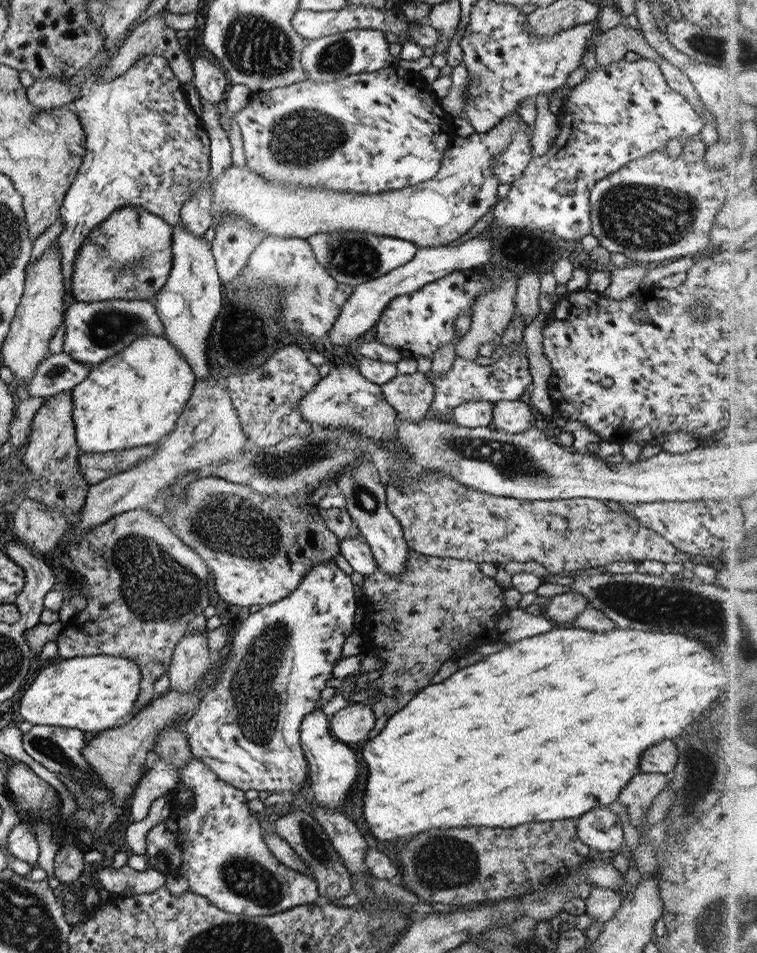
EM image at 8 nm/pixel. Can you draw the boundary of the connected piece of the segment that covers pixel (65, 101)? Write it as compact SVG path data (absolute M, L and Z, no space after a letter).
M47 78L47 80L34 80L26 89L29 104L37 110L53 110L57 106L69 105L74 100L73 91L67 89L65 80Z

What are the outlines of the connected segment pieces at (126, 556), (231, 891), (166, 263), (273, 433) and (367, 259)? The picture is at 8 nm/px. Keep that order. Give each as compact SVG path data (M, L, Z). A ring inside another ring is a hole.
M145 508L133 509L127 512L122 512L116 517L95 525L95 528L87 531L87 534L81 536L79 544L67 544L68 564L75 566L75 570L79 573L80 591L75 591L79 596L86 598L87 604L83 610L76 611L71 618L61 627L57 639L55 640L57 647L57 654L59 659L67 659L74 657L91 657L92 655L103 654L105 656L117 656L117 658L127 658L131 662L135 662L135 665L140 670L140 685L137 698L135 699L135 708L129 714L129 717L135 716L143 707L148 705L151 700L151 692L153 690L153 683L157 678L165 674L168 666L170 665L171 656L173 654L174 646L182 636L188 635L189 633L203 633L206 634L205 630L205 618L202 615L203 609L209 606L209 599L207 599L207 574L209 569L203 563L203 560L193 551L187 547L179 538L176 538L175 534L171 530L170 526L159 518L155 518L155 515L148 513Z
M192 756L185 764L184 767L178 772L178 782L184 784L186 788L191 791L193 800L190 800L188 805L177 805L177 801L172 802L172 812L166 818L165 821L159 822L150 828L145 835L145 844L147 845L147 856L161 856L167 858L167 862L173 866L175 872L179 872L183 878L187 881L188 890L202 896L207 899L207 902L211 903L215 908L234 915L245 915L248 917L260 917L269 916L270 914L277 914L284 910L289 910L294 906L301 906L302 904L311 904L320 901L317 892L317 883L310 880L307 875L303 875L296 870L290 870L283 863L279 862L278 859L271 854L268 846L263 842L260 834L259 821L257 818L250 814L250 810L247 807L246 800L251 794L246 793L242 790L232 787L230 784L223 782L207 765L204 765L200 760Z
M140 206L114 210L103 222L88 232L73 259L70 278L72 298L77 302L101 302L126 298L127 294L130 294L131 300L152 301L171 270L171 239L172 225L167 224L159 216L141 209ZM109 238L115 238L115 250L119 250L123 258L133 260L121 266L114 266L108 256L102 254L104 244L111 246Z
M287 344L273 351L262 365L242 373L229 373L226 376L225 389L229 393L233 408L236 410L242 431L252 445L267 448L277 444L286 436L304 436L312 431L314 424L303 420L298 406L299 401L319 382L317 367L306 357L306 351L295 344Z
M357 231L317 233L308 236L306 241L313 251L315 260L327 274L333 280L352 287L387 274L390 270L409 262L418 249L416 244L400 238Z

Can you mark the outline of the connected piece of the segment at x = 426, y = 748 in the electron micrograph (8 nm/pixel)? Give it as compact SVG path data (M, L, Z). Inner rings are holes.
M558 625L549 632L536 634L535 636L522 638L521 640L509 643L508 647L500 648L500 651L487 656L487 658L471 666L458 669L443 681L426 685L425 688L417 691L401 710L398 710L387 719L387 722L379 731L379 734L375 735L375 738L372 738L370 741L365 740L359 746L361 750L359 754L361 754L361 758L363 758L363 762L365 762L365 768L367 768L367 782L365 782L363 804L361 804L361 806L363 820L365 824L367 824L369 834L372 834L373 838L379 842L387 842L387 840L397 840L397 838L402 838L403 841L407 841L412 836L420 832L425 832L425 830L431 830L431 828L447 830L453 828L453 826L489 826L490 829L504 829L533 821L575 819L592 808L611 804L617 800L620 788L623 788L623 786L627 784L627 781L638 772L638 760L641 753L656 742L662 741L663 739L673 739L690 728L691 724L689 724L689 722L691 722L695 716L699 716L699 712L701 712L703 708L707 708L707 706L711 704L711 700L715 700L715 696L721 692L723 686L729 686L729 670L723 670L723 668L713 660L713 654L711 654L711 658L709 658L709 650L703 646L702 642L695 642L695 640L698 640L698 638L685 638L682 634L677 634L673 630L659 632L658 630L627 630L626 628L616 627L615 630L608 630L607 632L591 632L590 630L583 630L582 628L573 627L571 625Z

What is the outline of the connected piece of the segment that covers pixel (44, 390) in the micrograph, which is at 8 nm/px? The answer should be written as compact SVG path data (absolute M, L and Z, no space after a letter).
M63 352L47 355L35 367L33 376L24 384L29 396L53 396L69 392L87 376L91 364L75 362Z

